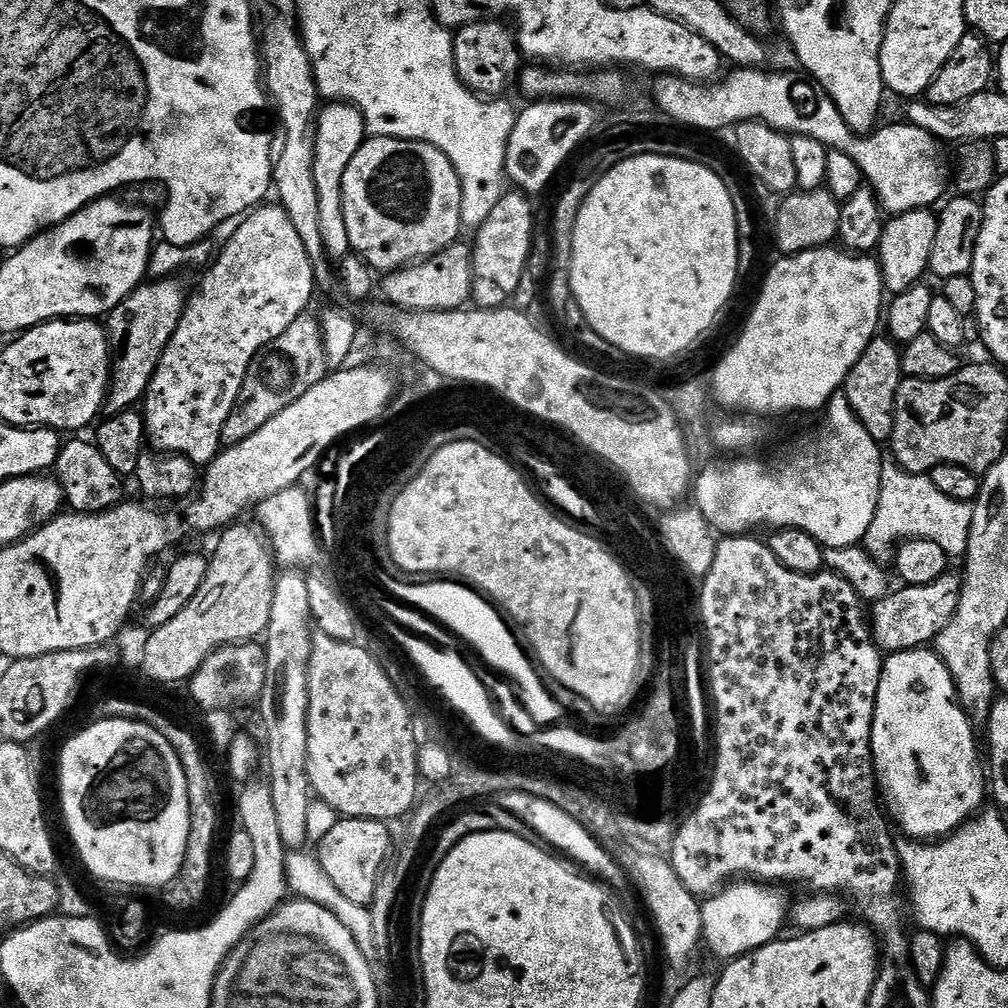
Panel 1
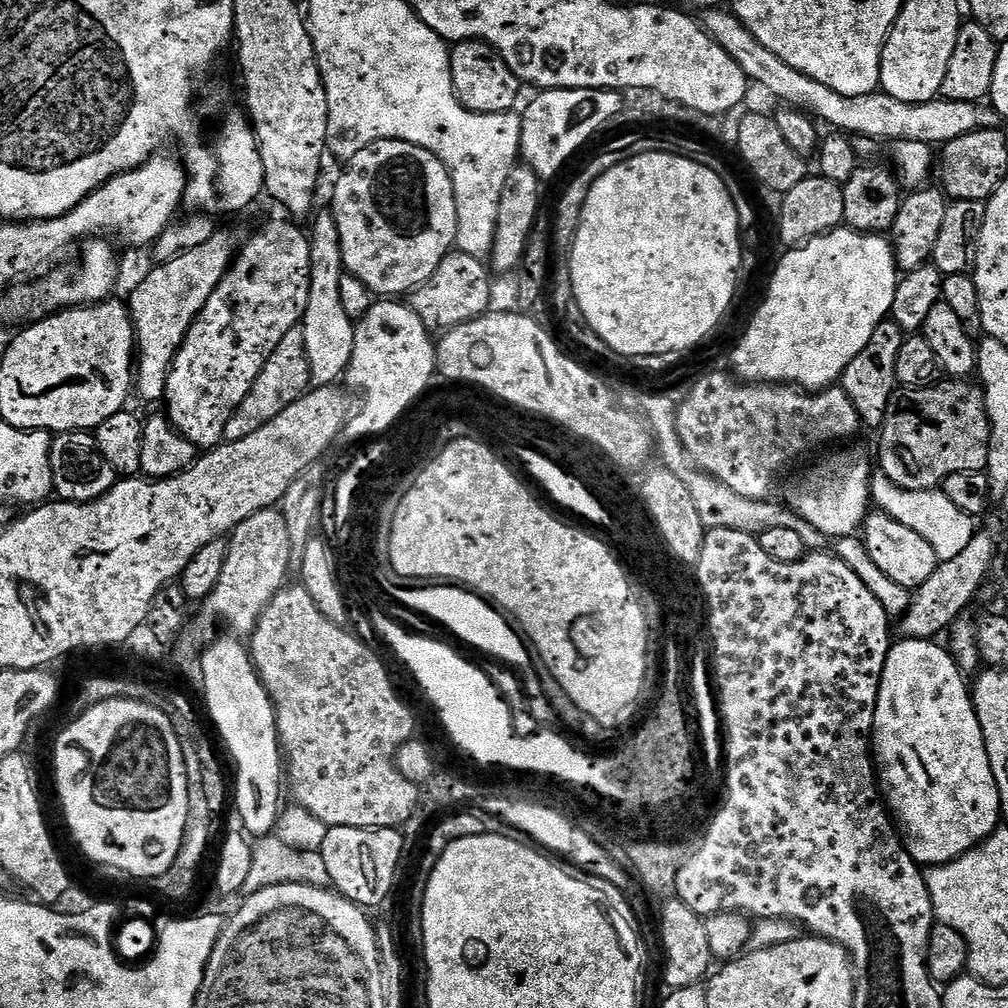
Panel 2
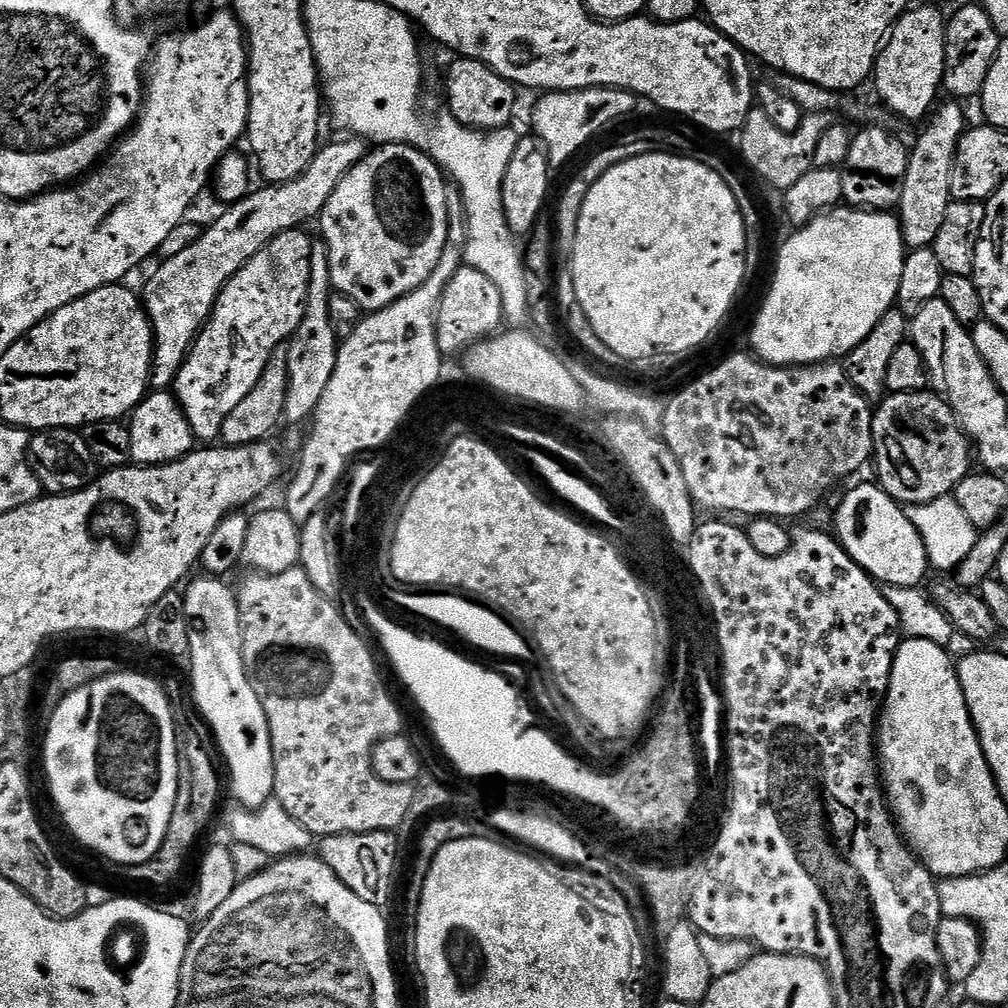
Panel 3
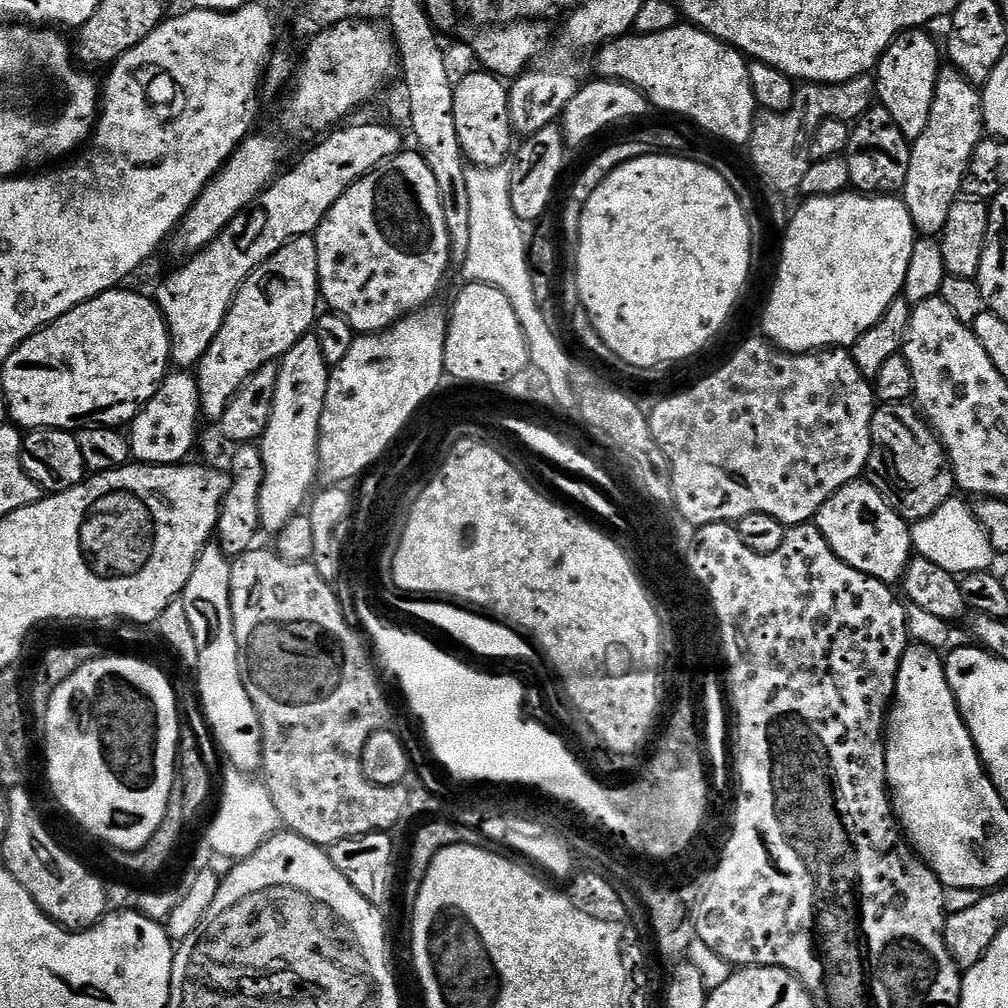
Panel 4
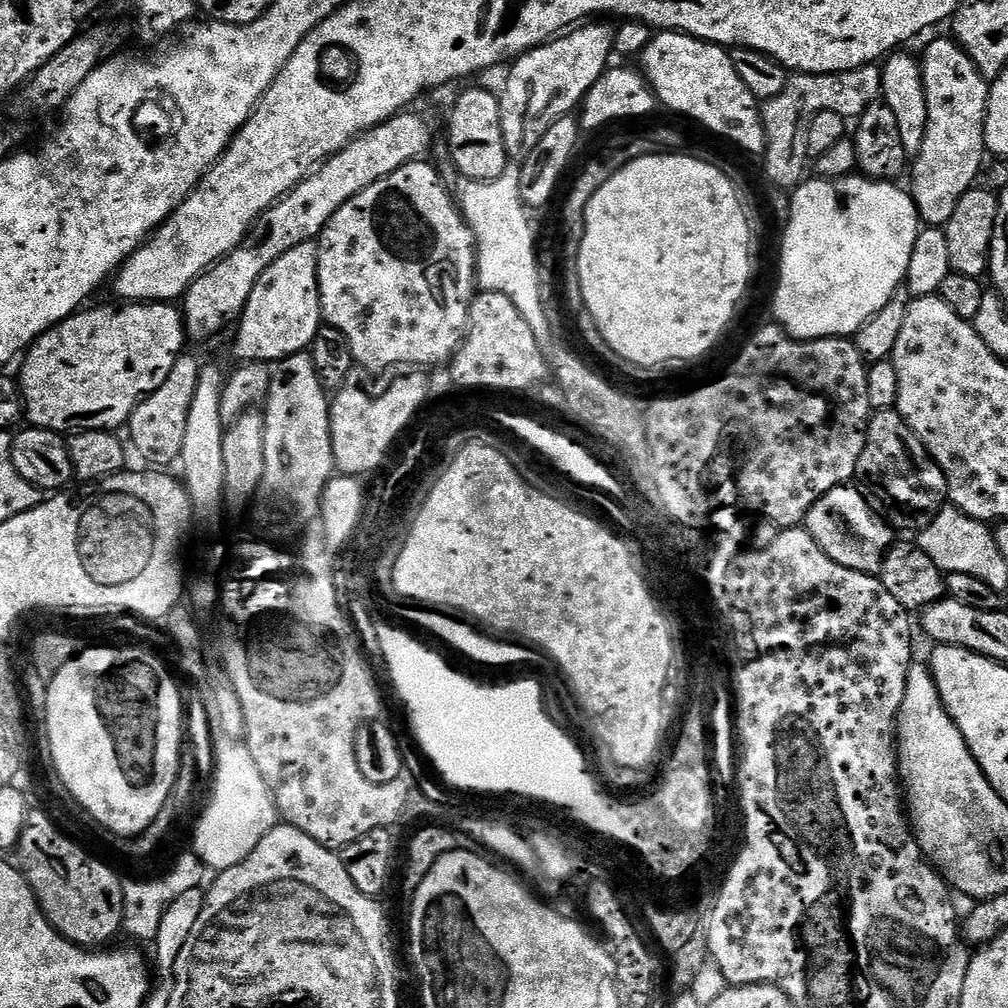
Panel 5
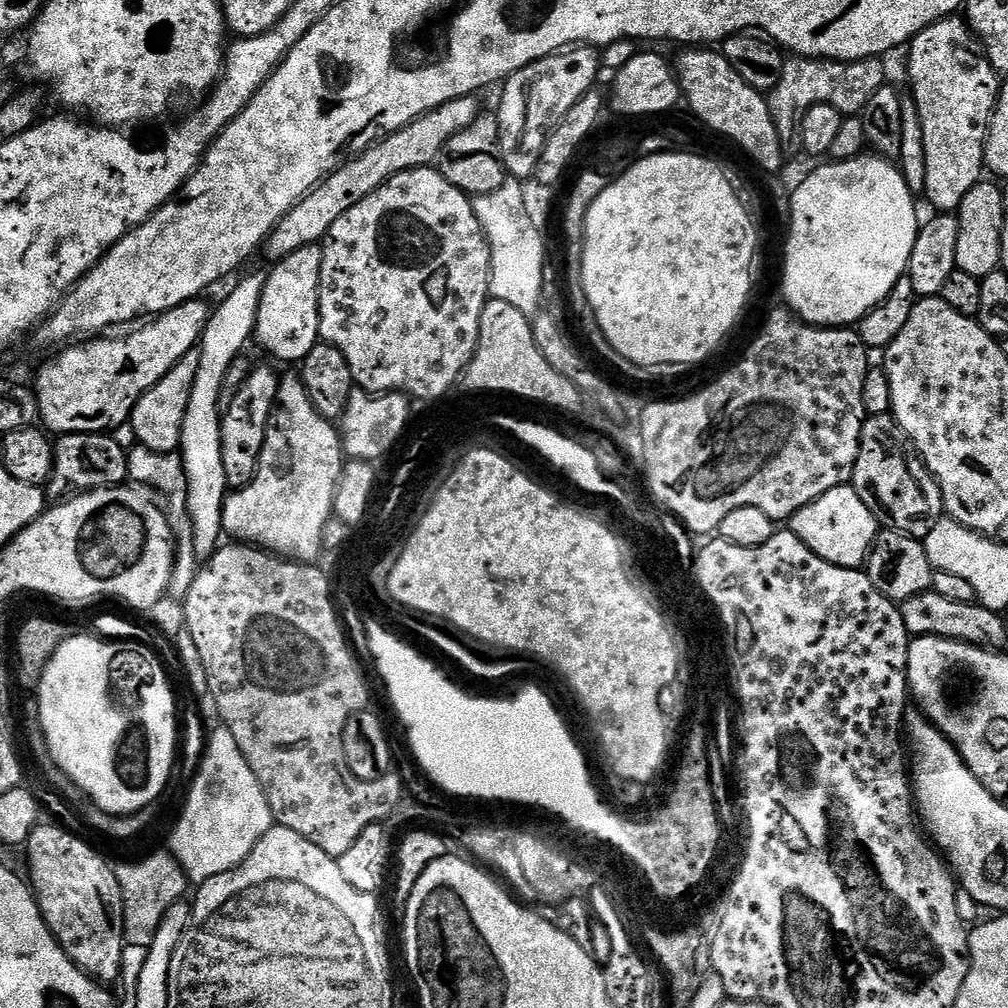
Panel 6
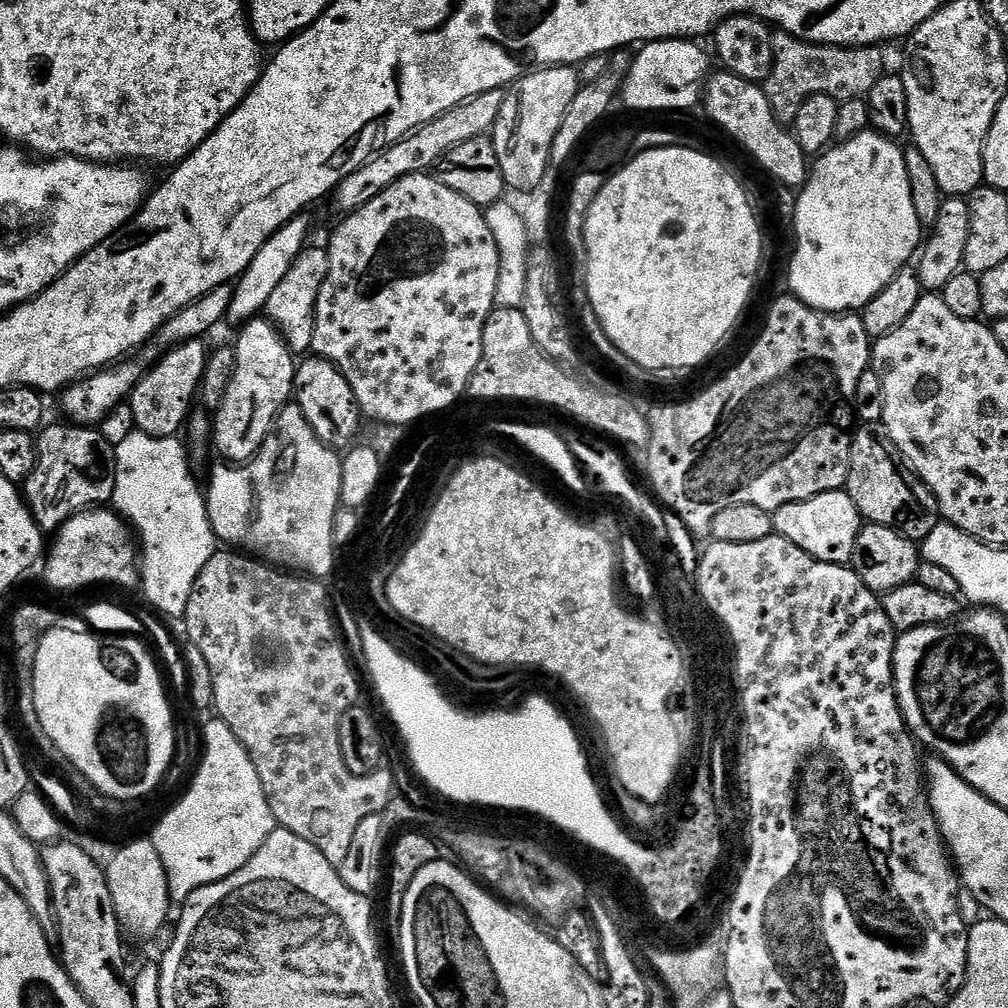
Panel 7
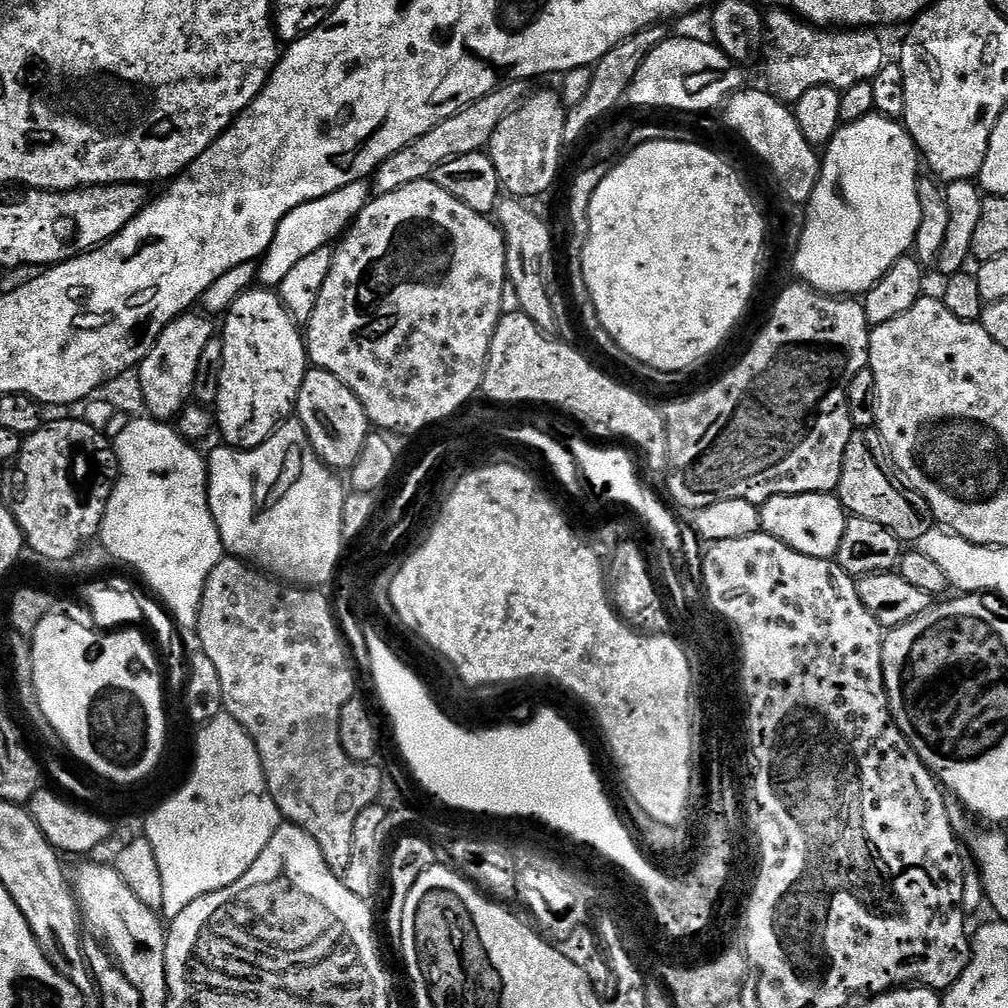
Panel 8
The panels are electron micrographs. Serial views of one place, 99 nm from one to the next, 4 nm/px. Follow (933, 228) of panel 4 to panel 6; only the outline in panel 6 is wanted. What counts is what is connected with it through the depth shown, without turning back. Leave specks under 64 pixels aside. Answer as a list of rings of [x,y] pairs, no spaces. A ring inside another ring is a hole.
[[[953,14],[946,16],[944,19],[934,22],[914,37],[907,45],[908,52],[908,80],[912,83],[911,99],[916,101],[916,109],[922,118],[922,138],[926,142],[926,186],[924,187],[922,196],[936,207],[935,211],[940,214],[952,214],[959,208],[962,198],[966,198],[966,194],[970,194],[970,190],[976,184],[981,183],[982,177],[985,175],[986,165],[984,162],[984,144],[988,141],[988,125],[992,123],[992,112],[996,108],[996,100],[1000,96],[1002,87],[1001,77],[994,70],[994,66],[990,66],[987,56],[984,55],[984,47],[980,45],[979,40],[968,27],[967,19],[961,18],[959,15]]]

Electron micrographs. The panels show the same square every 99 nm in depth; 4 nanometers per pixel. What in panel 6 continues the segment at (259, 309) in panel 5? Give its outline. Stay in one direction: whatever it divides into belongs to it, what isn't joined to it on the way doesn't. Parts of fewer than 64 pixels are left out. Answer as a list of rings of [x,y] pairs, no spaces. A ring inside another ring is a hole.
[[[320,244],[302,246],[302,250],[294,250],[294,254],[284,260],[275,261],[272,273],[269,271],[264,279],[254,340],[280,360],[303,362],[306,354],[310,354],[310,350],[321,343],[320,279],[323,253]]]

